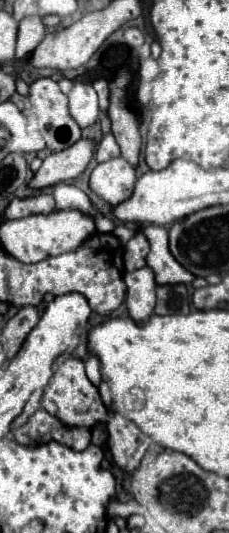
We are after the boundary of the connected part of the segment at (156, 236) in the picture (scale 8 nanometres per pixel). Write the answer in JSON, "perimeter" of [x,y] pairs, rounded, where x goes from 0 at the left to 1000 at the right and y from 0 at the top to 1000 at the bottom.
{"perimeter":[[[629,424],[629,443],[655,454],[655,473],[638,492],[681,510],[690,533],[725,533],[725,529],[830,533],[847,525],[847,514],[830,514],[751,480],[734,465],[734,432],[716,424]]]}

